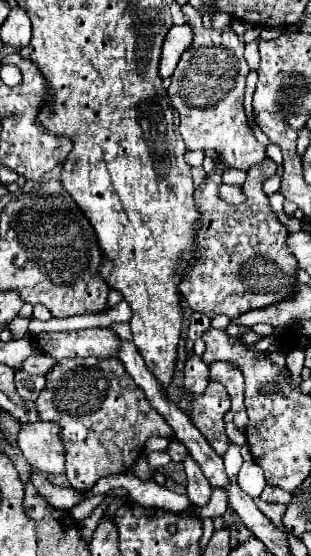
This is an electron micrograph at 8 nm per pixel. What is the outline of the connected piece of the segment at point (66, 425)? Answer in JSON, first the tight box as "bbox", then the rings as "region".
{"bbox":[36,358,174,490],"region":[[[64,358],[46,374],[46,388],[36,400],[40,420],[62,426],[66,476],[76,490],[88,490],[98,478],[130,472],[150,436],[170,438],[174,432],[130,380],[116,358]]]}

